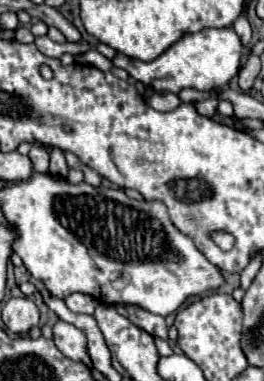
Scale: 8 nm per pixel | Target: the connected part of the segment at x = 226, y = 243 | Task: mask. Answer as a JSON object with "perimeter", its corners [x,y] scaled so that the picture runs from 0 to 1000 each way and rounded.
{"perimeter":[[[818,604],[818,609],[803,609],[803,619],[841,656],[871,656],[886,643],[886,622],[848,604]]]}

